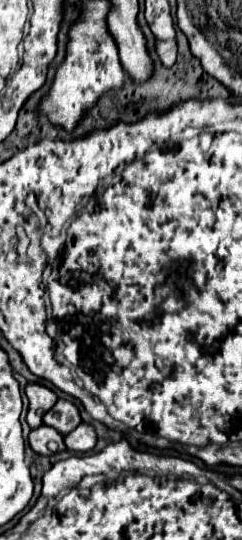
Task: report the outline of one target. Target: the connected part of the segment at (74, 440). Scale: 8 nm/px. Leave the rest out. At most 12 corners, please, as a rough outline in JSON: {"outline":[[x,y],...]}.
{"outline":[[81,423],[65,437],[69,451],[87,453],[97,435],[91,425]]}

